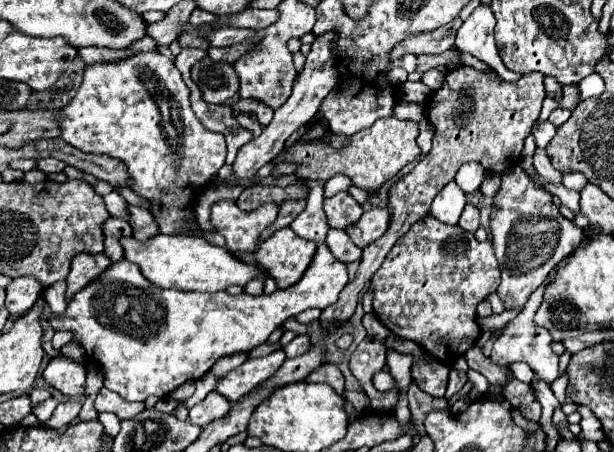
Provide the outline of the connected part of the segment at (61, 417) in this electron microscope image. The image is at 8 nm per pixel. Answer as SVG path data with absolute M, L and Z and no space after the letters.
M68 401L68 403L62 403L58 409L56 409L56 413L54 413L54 417L50 417L48 419L48 427L52 427L52 429L58 429L58 427L62 427L62 425L66 425L66 423L70 423L70 421L74 420L79 416L81 410L81 405L79 403L74 403L74 401Z

